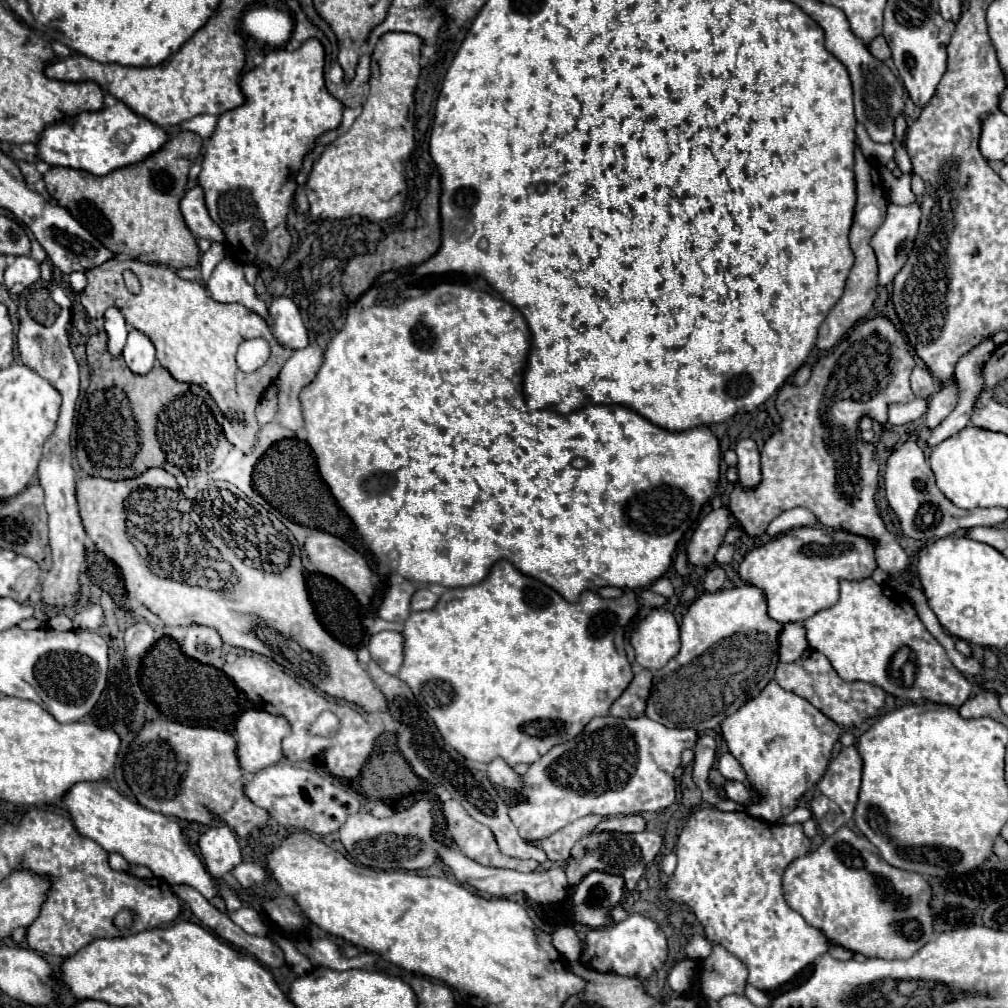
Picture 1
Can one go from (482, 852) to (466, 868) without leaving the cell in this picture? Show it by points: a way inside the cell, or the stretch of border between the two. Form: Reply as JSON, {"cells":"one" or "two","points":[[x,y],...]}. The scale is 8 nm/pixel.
{"cells":"two","points":[[453,844],[469,859],[473,859],[473,861],[485,865],[485,867],[507,868],[522,872],[528,870]]}

